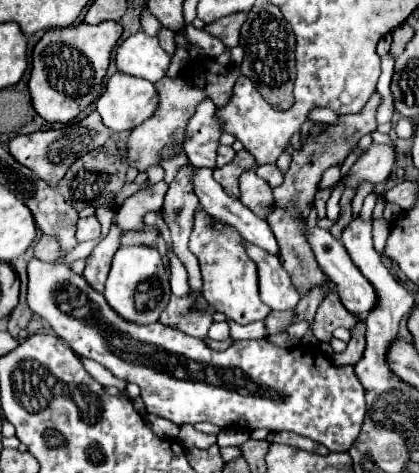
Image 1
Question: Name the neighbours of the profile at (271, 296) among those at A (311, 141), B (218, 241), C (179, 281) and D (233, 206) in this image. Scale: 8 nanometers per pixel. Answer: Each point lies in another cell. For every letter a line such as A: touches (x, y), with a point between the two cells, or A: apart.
A: touches (290, 276)
B: touches (257, 277)
C: apart
D: touches (260, 247)

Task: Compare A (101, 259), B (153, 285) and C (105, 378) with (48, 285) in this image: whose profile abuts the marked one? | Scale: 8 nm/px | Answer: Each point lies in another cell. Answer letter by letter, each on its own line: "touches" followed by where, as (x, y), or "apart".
A: touches (90, 286)
B: touches (121, 315)
C: touches (105, 367)

